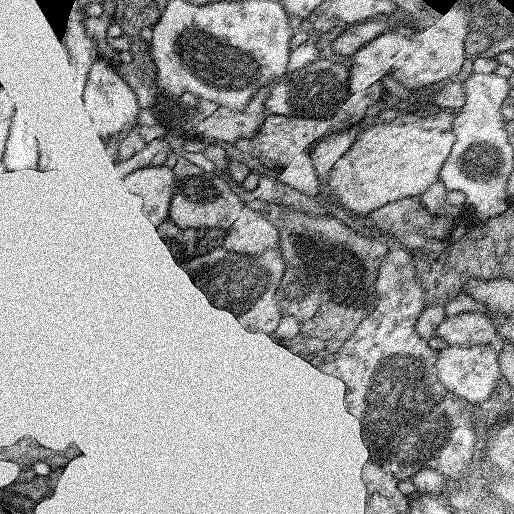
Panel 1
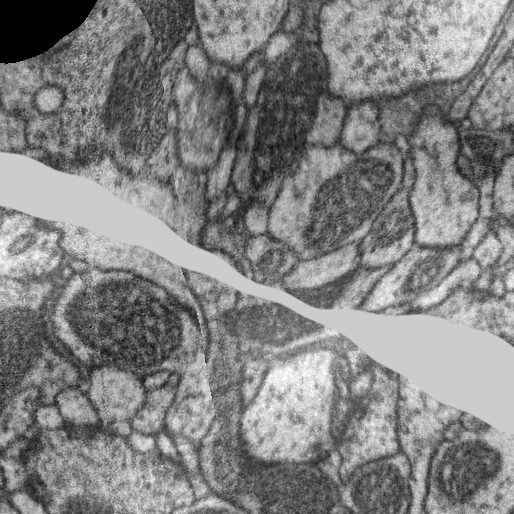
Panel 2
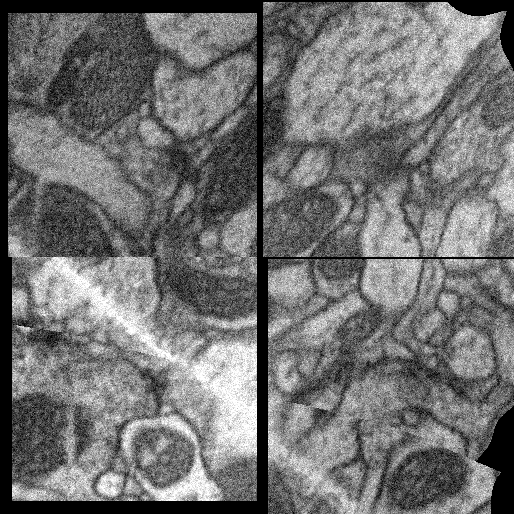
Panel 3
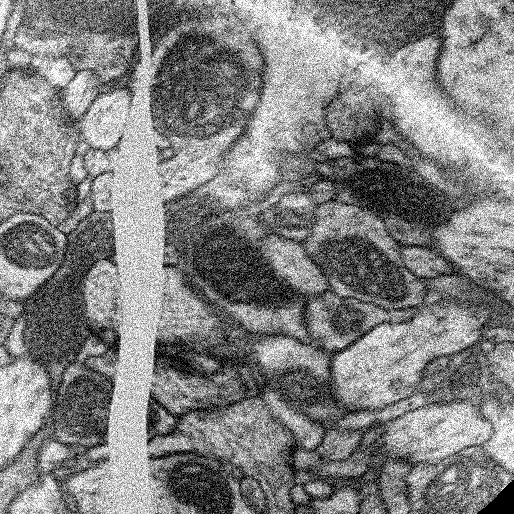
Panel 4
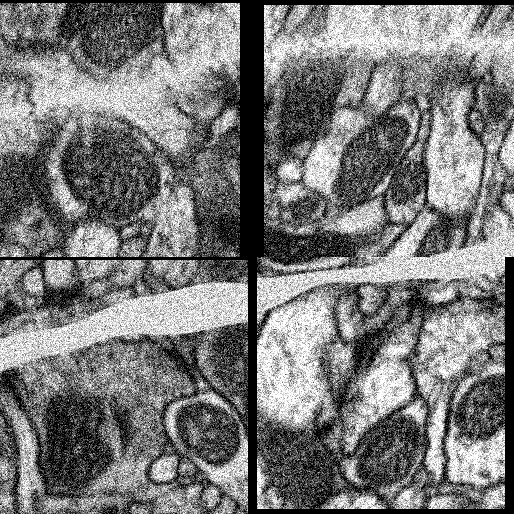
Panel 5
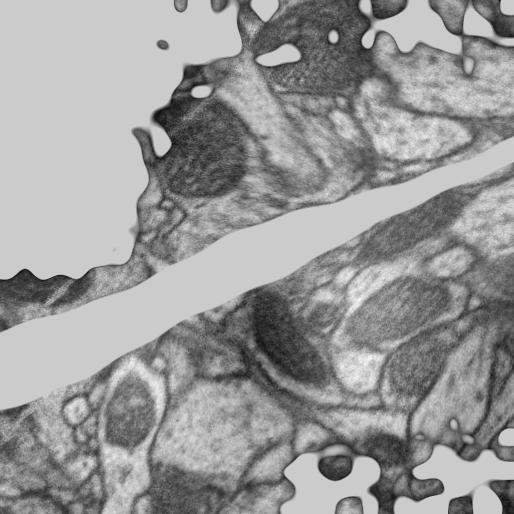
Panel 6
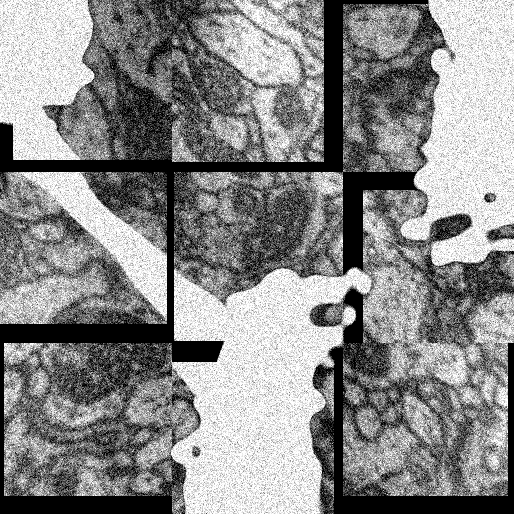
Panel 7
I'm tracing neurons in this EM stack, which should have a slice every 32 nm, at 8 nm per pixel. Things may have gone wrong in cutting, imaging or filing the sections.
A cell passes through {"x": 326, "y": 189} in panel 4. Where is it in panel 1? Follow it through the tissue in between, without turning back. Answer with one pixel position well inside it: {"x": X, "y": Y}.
{"x": 287, "y": 327}

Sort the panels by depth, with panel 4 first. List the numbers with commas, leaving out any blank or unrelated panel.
4, 2, 5, 3, 6, 7, 1

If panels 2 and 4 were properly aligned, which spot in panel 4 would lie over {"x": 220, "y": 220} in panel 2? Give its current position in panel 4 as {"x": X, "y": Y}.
{"x": 305, "y": 163}

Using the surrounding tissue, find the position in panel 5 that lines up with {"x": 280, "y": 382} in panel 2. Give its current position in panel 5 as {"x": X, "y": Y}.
{"x": 280, "y": 326}

